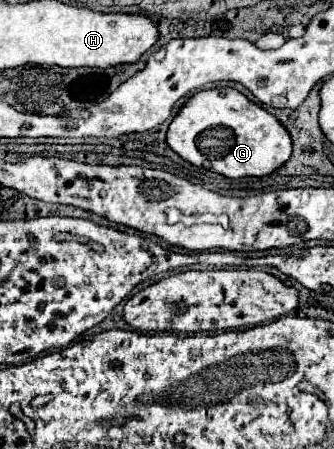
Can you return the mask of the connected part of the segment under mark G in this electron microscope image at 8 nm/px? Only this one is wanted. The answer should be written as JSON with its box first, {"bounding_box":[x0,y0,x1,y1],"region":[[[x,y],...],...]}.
{"bounding_box":[167,87,291,179],"region":[[[233,87],[195,93],[173,117],[167,143],[191,165],[211,169],[231,179],[269,175],[291,157],[291,137],[287,129],[271,113]]]}

